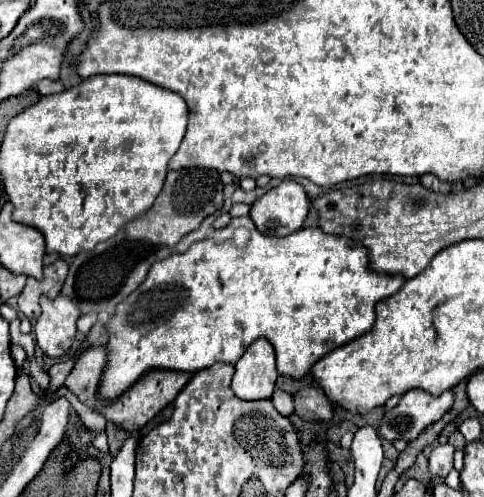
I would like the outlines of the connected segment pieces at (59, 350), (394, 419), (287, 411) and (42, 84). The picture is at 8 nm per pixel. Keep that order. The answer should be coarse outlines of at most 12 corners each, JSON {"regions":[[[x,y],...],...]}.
{"regions":[[[42,296],[34,324],[48,358],[64,358],[76,336],[78,306]],[[454,390],[406,392],[384,414],[386,440],[416,440],[454,406]],[[284,390],[272,394],[272,402],[284,416],[294,414],[294,398]],[[40,80],[34,86],[42,96],[64,90],[62,82]]]}

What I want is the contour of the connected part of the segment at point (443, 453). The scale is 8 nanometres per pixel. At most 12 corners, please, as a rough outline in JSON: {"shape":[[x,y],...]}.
{"shape":[[436,446],[428,458],[432,478],[446,478],[454,448]]}

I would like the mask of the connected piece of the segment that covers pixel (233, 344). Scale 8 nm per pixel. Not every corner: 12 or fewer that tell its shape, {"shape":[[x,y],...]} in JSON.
{"shape":[[250,218],[156,262],[108,320],[100,398],[258,338],[304,378],[402,274]]}

